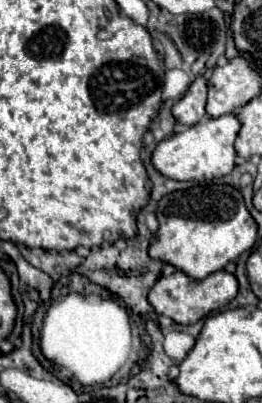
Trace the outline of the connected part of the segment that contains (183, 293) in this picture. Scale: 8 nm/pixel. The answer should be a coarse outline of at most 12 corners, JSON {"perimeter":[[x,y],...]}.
{"perimeter":[[225,269],[205,279],[183,271],[149,291],[157,315],[181,325],[225,307],[239,291]]}

